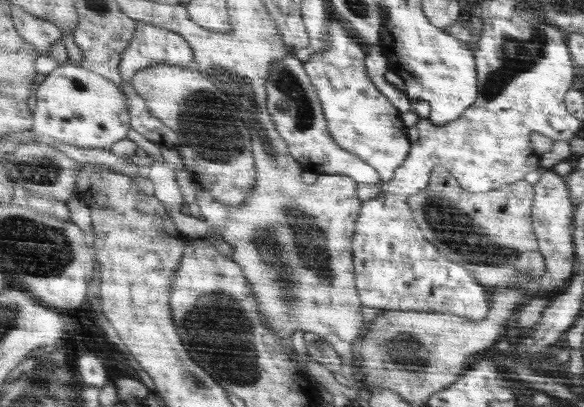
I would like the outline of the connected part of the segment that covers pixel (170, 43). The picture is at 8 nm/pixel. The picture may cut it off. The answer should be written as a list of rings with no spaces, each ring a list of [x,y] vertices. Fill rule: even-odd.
[[[139,22],[134,38],[123,51],[119,72],[125,82],[130,82],[133,74],[155,63],[192,67],[193,48],[178,32]]]

